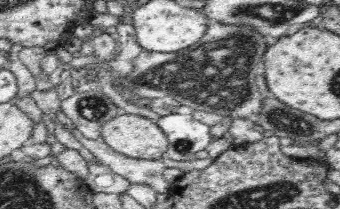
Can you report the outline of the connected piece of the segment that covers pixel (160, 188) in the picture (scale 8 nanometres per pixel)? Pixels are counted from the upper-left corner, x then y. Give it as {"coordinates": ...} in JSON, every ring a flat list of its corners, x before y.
{"coordinates":[[76,127,72,132,79,138,83,146,93,152,101,162,107,165,115,174,123,176,130,184,144,184,150,186,156,193,168,192,170,183,165,180,163,160,141,160,140,158,129,158,109,148,101,138,96,140,85,139]]}

